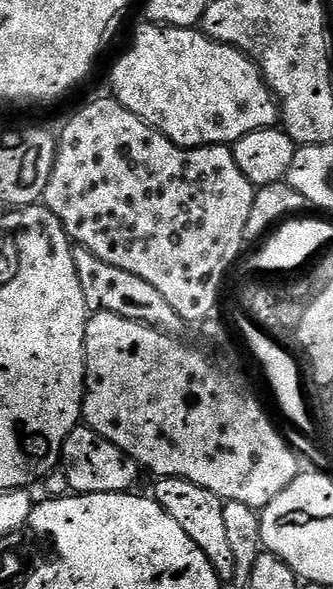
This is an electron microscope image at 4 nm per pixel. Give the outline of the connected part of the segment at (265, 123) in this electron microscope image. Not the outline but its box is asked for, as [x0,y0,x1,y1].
[110,21,280,147]

